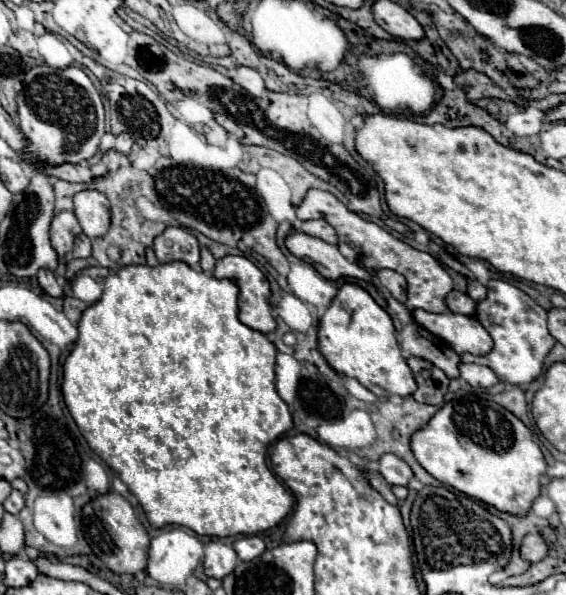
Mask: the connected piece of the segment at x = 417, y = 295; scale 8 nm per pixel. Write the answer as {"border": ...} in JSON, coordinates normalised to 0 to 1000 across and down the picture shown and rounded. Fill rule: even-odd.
{"border":[[[544,319],[544,326],[537,329],[537,336],[527,343],[523,360],[530,370],[555,370],[555,366],[572,366],[590,387],[597,403],[611,407],[618,417],[625,417],[633,424],[633,434],[643,447],[661,450],[661,454],[675,454],[675,450],[689,450],[707,457],[717,474],[721,474],[721,504],[717,504],[717,518],[728,524],[735,518],[756,521],[756,524],[788,524],[788,497],[799,491],[799,467],[792,464],[792,457],[777,447],[777,440],[760,430],[756,424],[742,424],[731,420],[728,413],[721,413],[717,407],[696,400],[693,393],[686,393],[678,383],[671,383],[661,373],[650,373],[643,366],[636,366],[629,356],[615,353],[590,326],[572,323],[572,319]]]}

